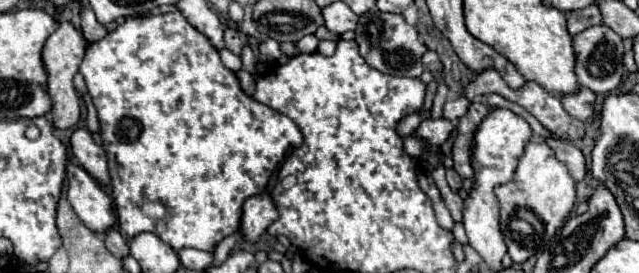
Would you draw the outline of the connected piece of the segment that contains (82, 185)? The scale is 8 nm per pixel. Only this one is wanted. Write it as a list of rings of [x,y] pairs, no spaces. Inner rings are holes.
[[[69,162],[67,182],[67,198],[87,228],[91,228],[93,232],[105,232],[115,224],[117,216],[113,212],[111,196],[91,174],[87,174],[79,164]]]

